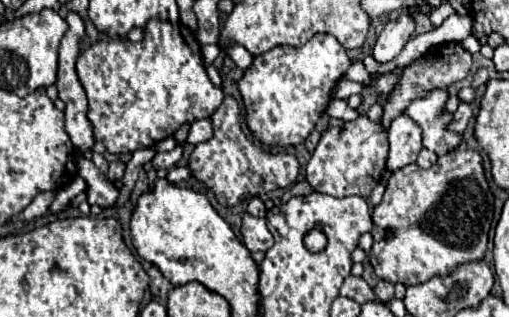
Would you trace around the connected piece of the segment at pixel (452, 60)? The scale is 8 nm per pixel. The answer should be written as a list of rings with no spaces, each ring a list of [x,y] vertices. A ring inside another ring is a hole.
[[[444,43],[444,45],[438,45],[438,49],[432,49],[428,51],[426,55],[422,55],[420,59],[416,59],[414,65],[406,67],[404,75],[402,75],[402,83],[400,87],[394,91],[394,95],[390,97],[390,103],[386,105],[384,109],[384,115],[382,115],[382,123],[384,127],[388,127],[388,123],[400,113],[406,109],[406,103],[410,103],[412,99],[416,97],[422,97],[426,91],[434,89],[434,87],[448,87],[460,79],[464,79],[470,71],[470,65],[472,65],[472,57],[466,49],[462,49],[460,45],[452,45],[452,43]]]

